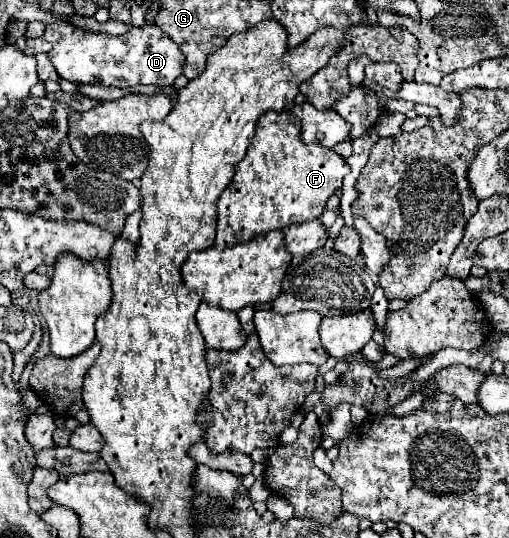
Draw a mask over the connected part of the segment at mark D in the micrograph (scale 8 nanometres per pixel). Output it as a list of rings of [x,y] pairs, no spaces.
[[[55,22],[45,28],[43,40],[51,42],[53,48],[49,52],[49,60],[55,66],[57,74],[77,86],[81,84],[101,84],[101,86],[137,86],[137,84],[173,84],[175,78],[183,74],[183,54],[179,46],[155,24],[147,24],[143,28],[131,28],[127,34],[111,36],[111,34],[93,34],[71,22]]]

